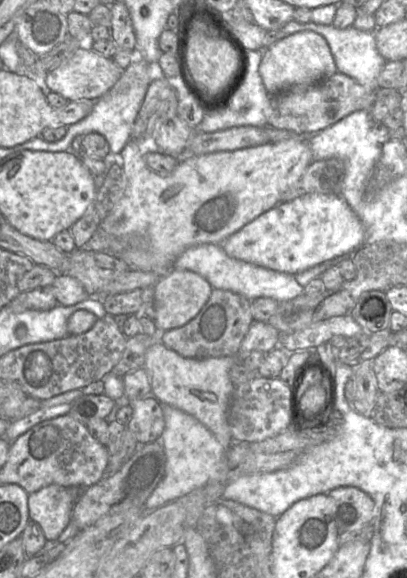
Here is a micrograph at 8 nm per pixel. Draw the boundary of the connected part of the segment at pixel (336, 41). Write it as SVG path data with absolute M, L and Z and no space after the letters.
M295 20L288 22L281 31L288 35L303 31L313 31L322 35L330 47L338 72L355 79L368 90L377 91L379 89L377 79L387 61L377 50L374 32L361 31L353 26L338 29L333 25L322 25L313 22L299 23Z

